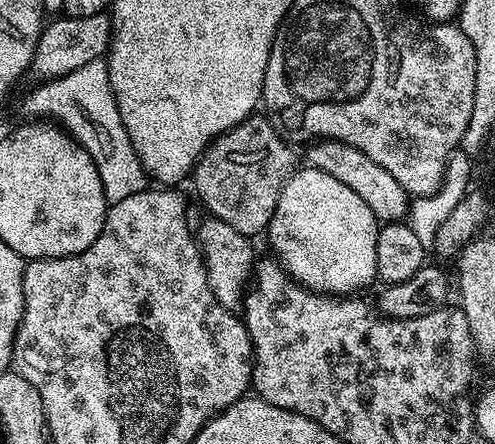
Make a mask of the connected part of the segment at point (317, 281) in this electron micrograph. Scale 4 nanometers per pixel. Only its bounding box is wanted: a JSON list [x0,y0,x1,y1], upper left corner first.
[268,165,380,296]

